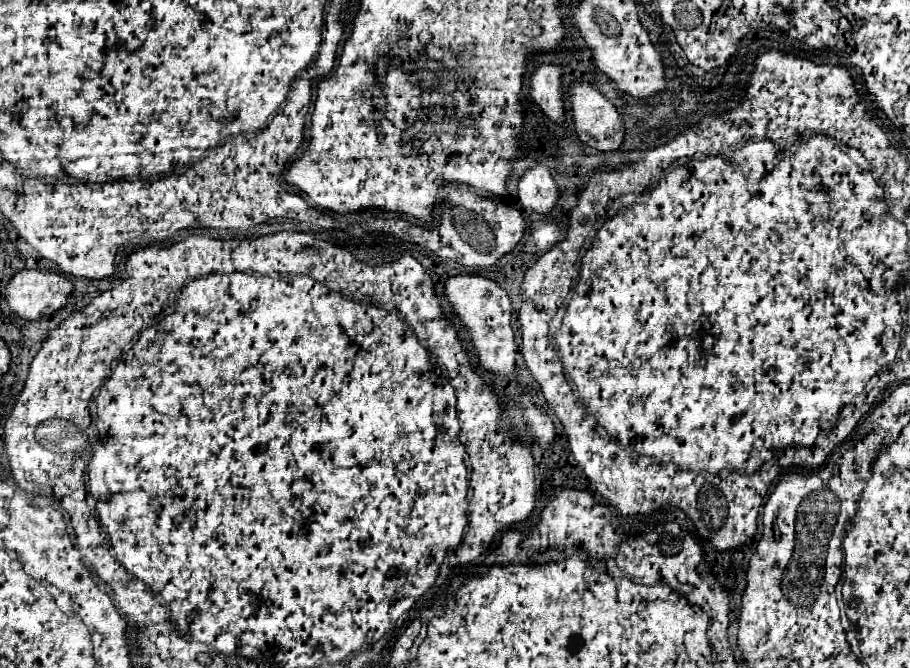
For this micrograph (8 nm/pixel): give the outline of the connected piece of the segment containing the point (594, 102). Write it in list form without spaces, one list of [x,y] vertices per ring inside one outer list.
[[[576,81],[568,87],[570,93],[570,105],[572,105],[572,121],[574,129],[582,143],[600,149],[600,151],[612,151],[618,149],[624,139],[624,123],[616,111],[616,107],[588,81]]]

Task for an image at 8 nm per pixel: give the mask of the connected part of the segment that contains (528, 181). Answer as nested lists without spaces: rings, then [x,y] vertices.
[[[536,159],[536,165],[528,169],[518,181],[518,201],[524,209],[538,213],[550,213],[558,199],[558,187],[552,181],[548,167]]]

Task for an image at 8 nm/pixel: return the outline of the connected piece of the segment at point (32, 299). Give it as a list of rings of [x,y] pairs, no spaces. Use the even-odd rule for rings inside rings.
[[[22,269],[6,283],[6,303],[22,319],[42,319],[66,305],[72,283],[52,271]]]

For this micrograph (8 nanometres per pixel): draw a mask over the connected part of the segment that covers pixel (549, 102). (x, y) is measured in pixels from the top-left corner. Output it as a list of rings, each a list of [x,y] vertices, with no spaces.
[[[540,63],[536,67],[536,71],[530,75],[530,81],[528,81],[530,97],[556,123],[564,121],[560,75],[562,75],[562,69],[558,65]]]

